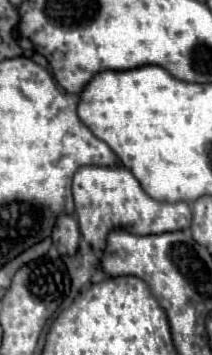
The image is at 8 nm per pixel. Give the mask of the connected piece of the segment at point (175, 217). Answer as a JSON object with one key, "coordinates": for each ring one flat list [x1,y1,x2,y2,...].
{"coordinates":[[84,166,74,174,72,194,76,202,76,214,80,222,82,238,100,254,106,246,106,236,112,230,126,230,130,234,162,234,190,228,190,208,186,202,158,202,150,198,132,172,124,166,100,168]]}

